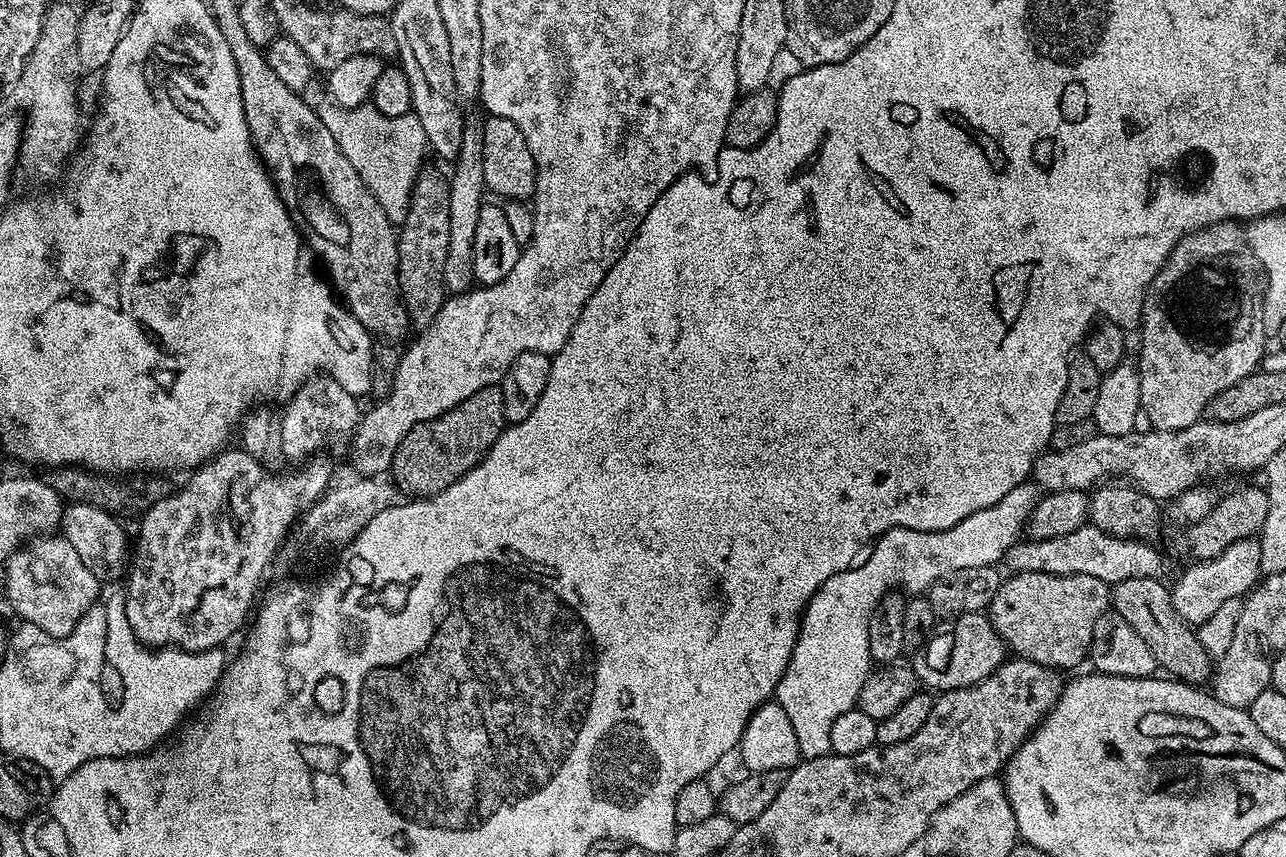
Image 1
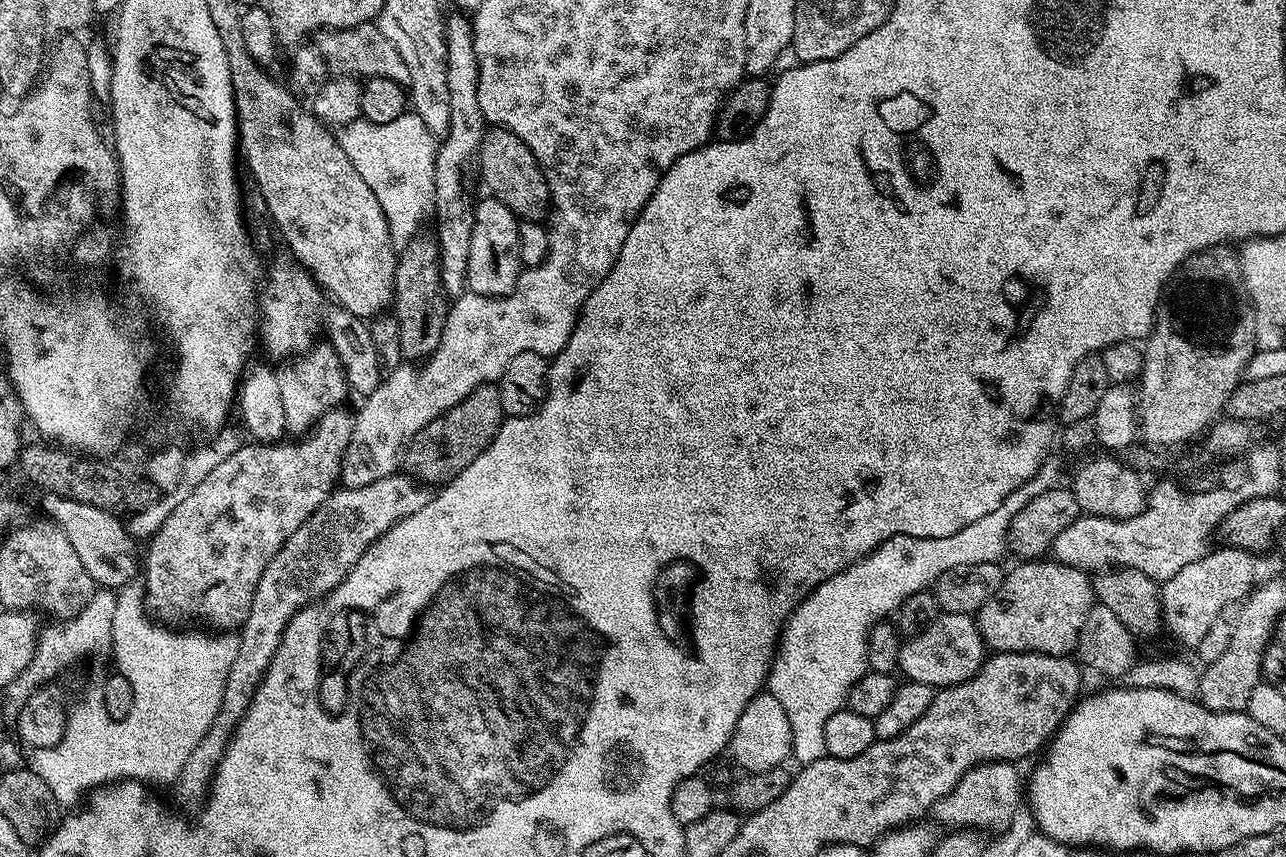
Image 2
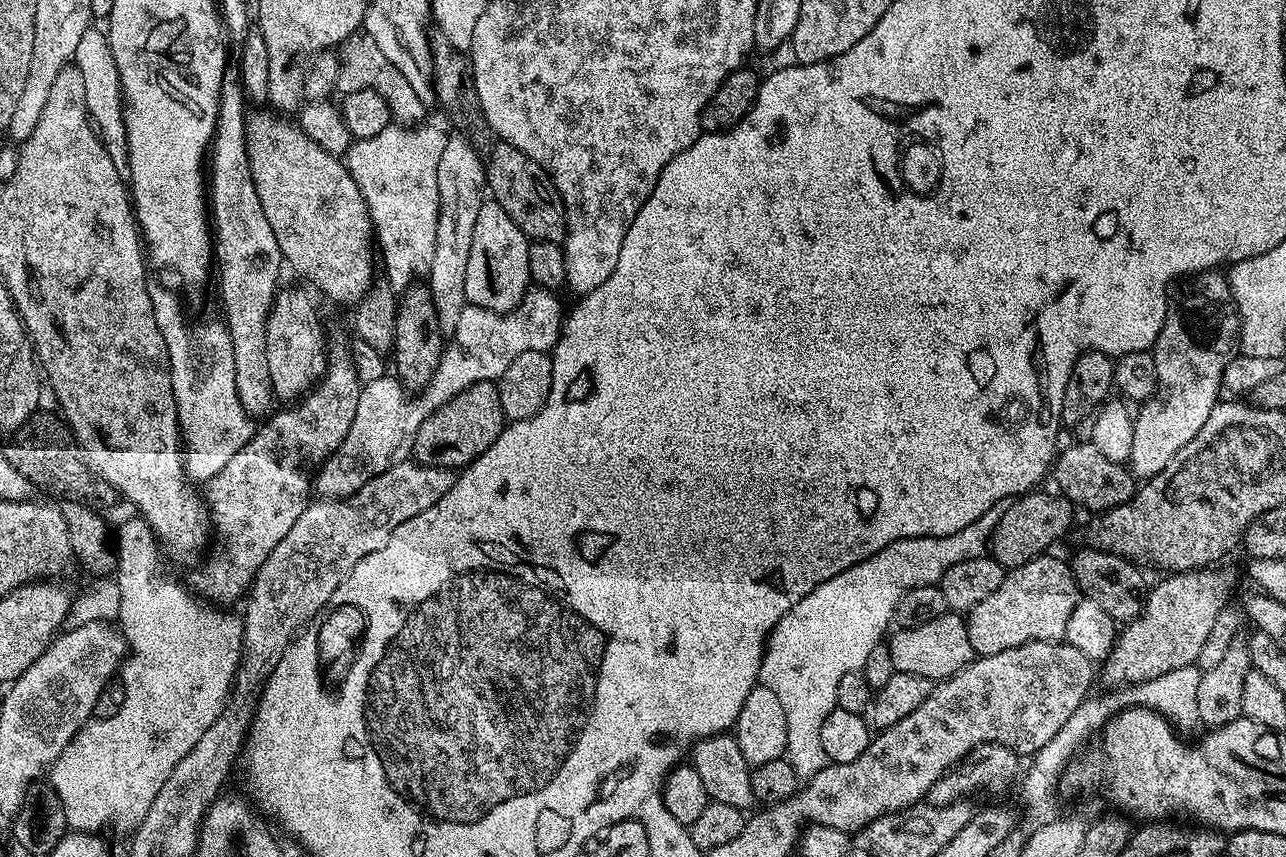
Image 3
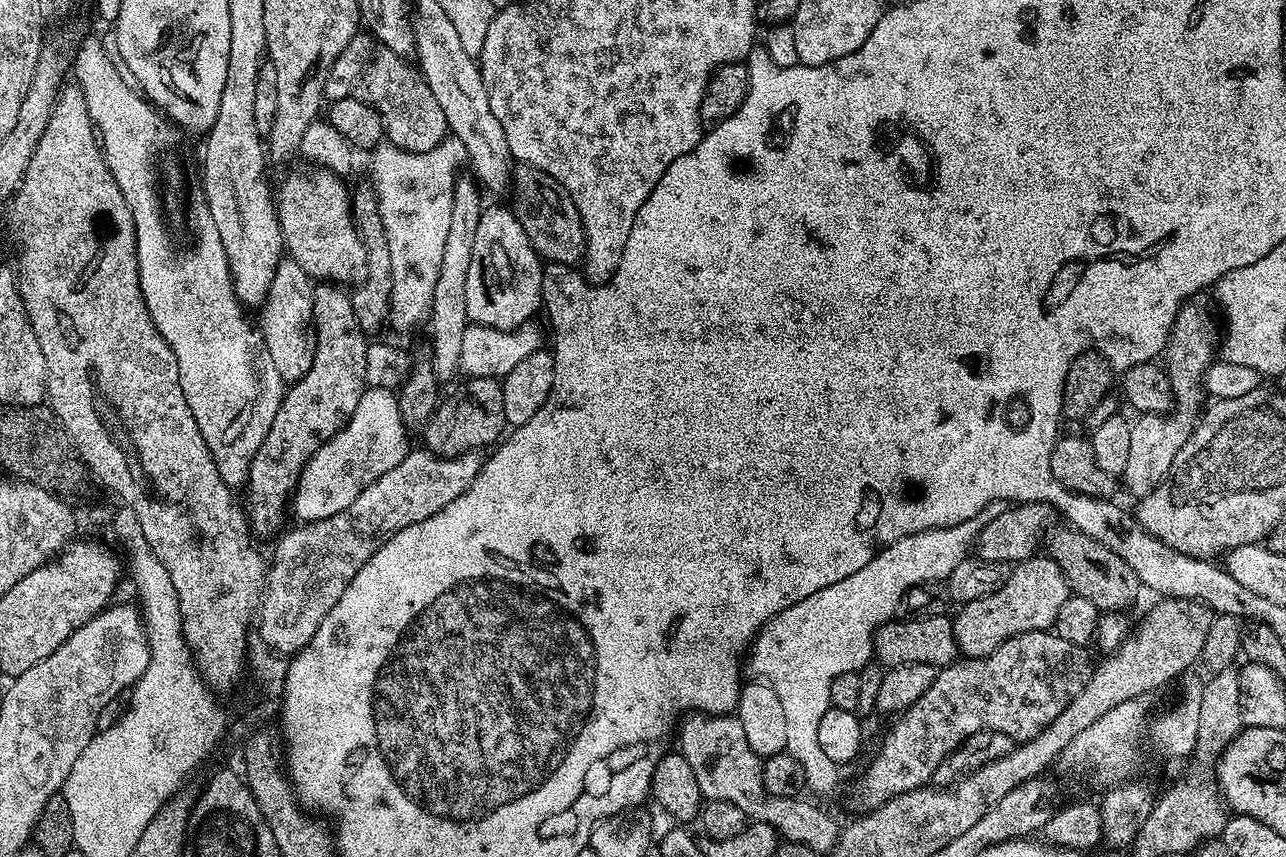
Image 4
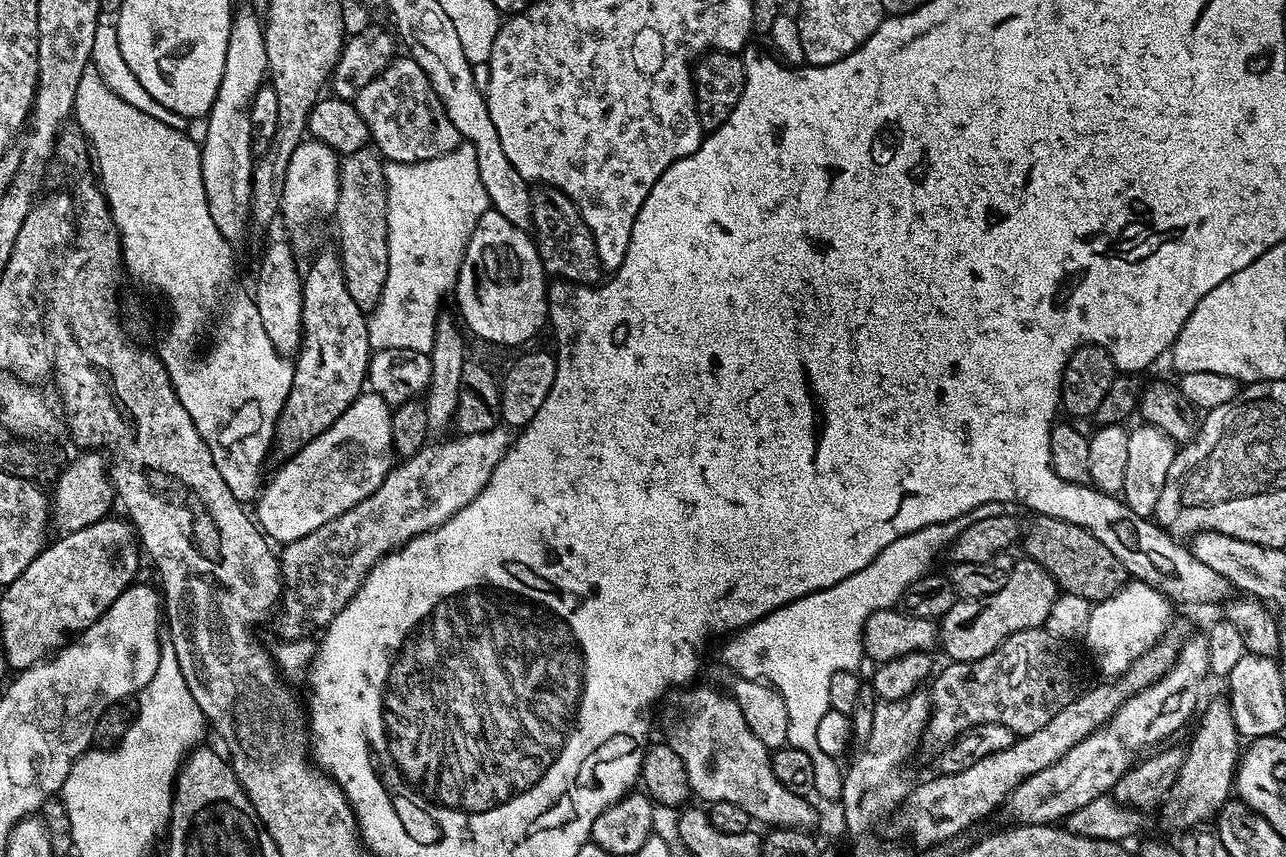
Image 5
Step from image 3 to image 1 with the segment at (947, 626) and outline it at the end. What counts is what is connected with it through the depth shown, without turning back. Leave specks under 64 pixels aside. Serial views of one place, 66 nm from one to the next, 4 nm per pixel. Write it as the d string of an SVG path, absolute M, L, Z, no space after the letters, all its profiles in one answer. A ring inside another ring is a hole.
M984 612L955 617L949 628L933 631L921 648L915 649L910 667L928 690L949 692L982 682L1006 659L1006 645ZM941 631L941 632L940 632ZM1005 652L1005 653L1004 653Z

